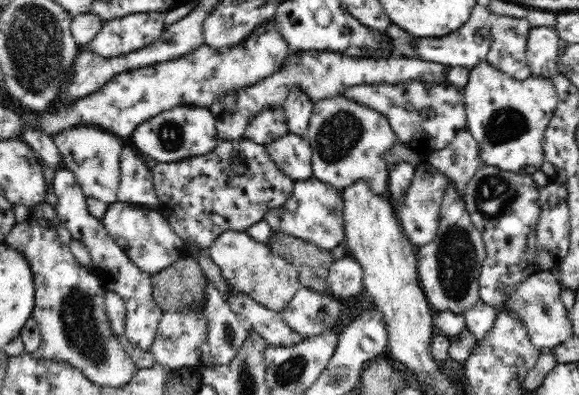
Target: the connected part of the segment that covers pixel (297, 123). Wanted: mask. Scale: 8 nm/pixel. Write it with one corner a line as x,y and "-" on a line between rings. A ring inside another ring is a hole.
291,89
281,105
290,134
305,136
313,113
313,102
301,89

